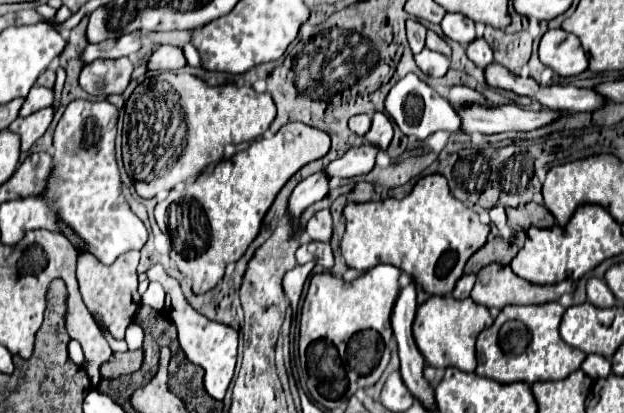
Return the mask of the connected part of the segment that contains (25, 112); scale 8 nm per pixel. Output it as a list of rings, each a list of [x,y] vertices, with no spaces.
[[[33,86],[29,96],[25,98],[25,104],[21,108],[21,114],[19,116],[29,116],[41,108],[49,108],[53,106],[53,100],[55,100],[55,90],[53,88],[43,88],[43,86]]]

